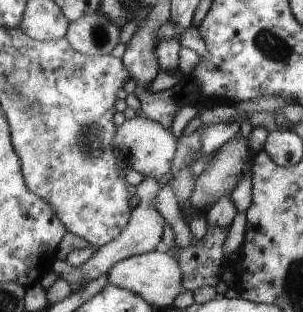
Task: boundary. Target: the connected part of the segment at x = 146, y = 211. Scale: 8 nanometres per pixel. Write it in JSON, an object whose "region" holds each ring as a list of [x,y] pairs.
{"region":[[[145,176],[145,178],[135,186],[135,196],[139,204],[133,209],[131,221],[128,223],[127,229],[124,229],[124,232],[119,237],[116,237],[116,240],[110,241],[107,245],[100,247],[98,252],[94,252],[93,257],[90,257],[90,259],[86,261],[86,264],[80,268],[72,267],[66,260],[57,260],[52,267],[53,272],[66,280],[71,287],[82,287],[94,281],[94,279],[98,279],[102,273],[106,273],[106,271],[112,269],[116,263],[128,257],[162,248],[161,242],[162,237],[164,237],[164,229],[166,229],[167,222],[166,219],[164,219],[164,215],[154,207],[154,201],[156,201],[160,189],[162,189],[162,185],[160,185],[158,179]]]}

